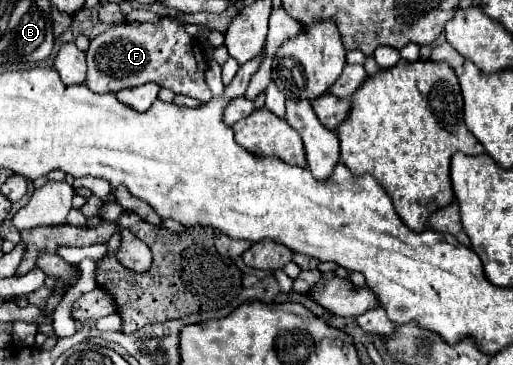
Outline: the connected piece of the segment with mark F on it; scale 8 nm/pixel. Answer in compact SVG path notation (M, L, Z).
M161 18L157 24L117 24L95 36L87 48L87 80L93 92L119 92L147 82L157 82L175 94L185 94L201 102L211 100L205 84L205 54L201 44L191 38L177 22Z

